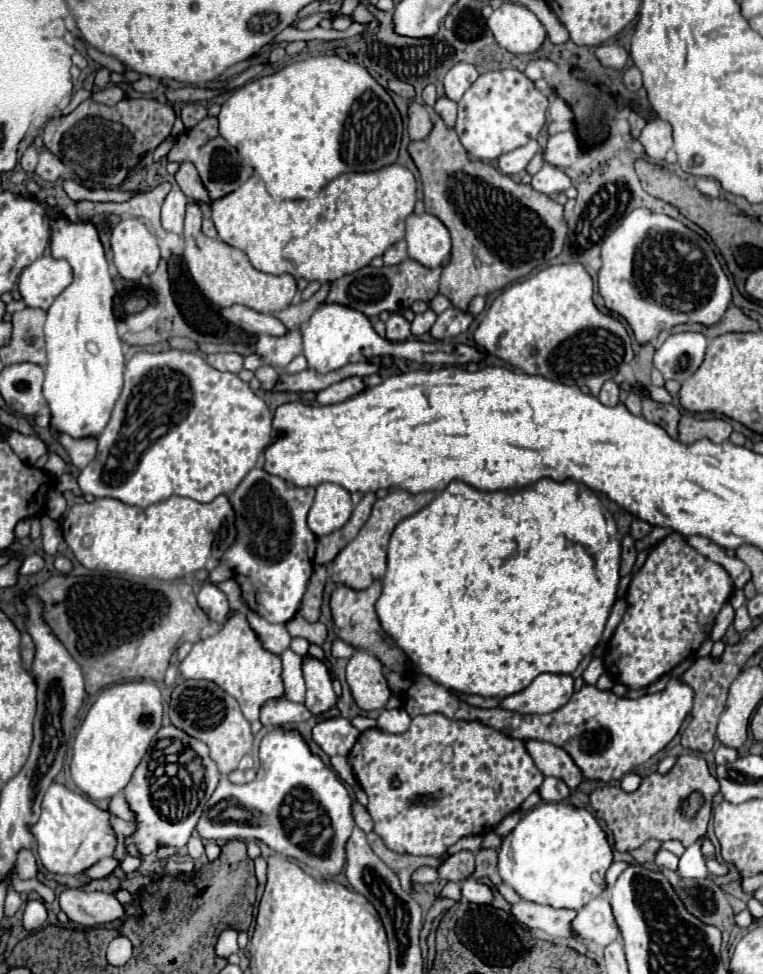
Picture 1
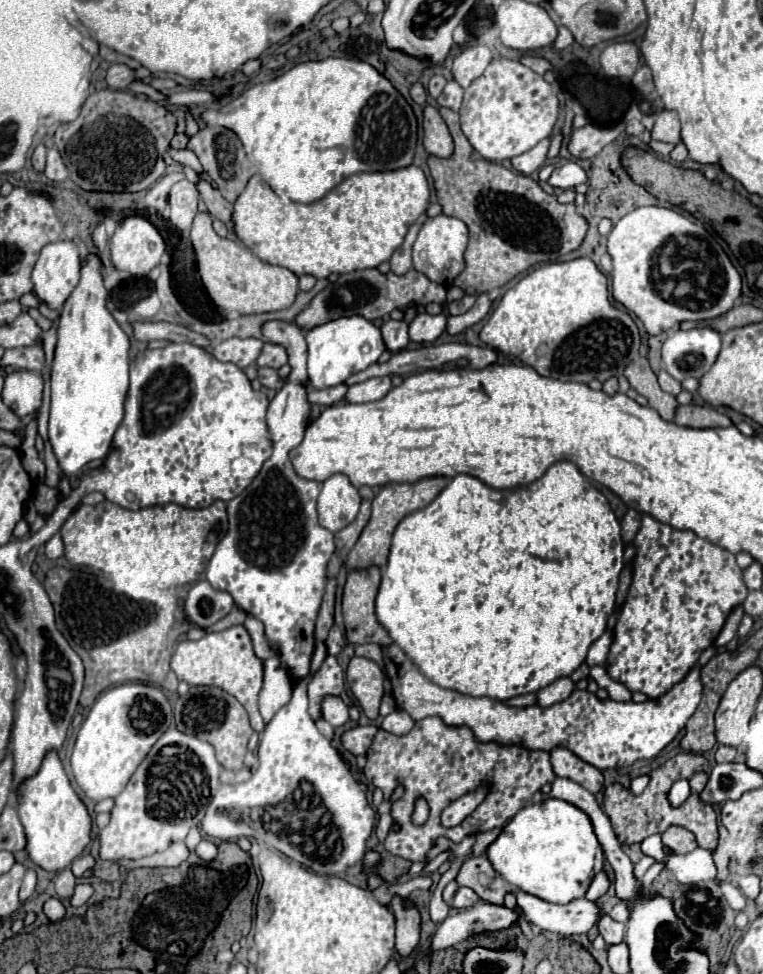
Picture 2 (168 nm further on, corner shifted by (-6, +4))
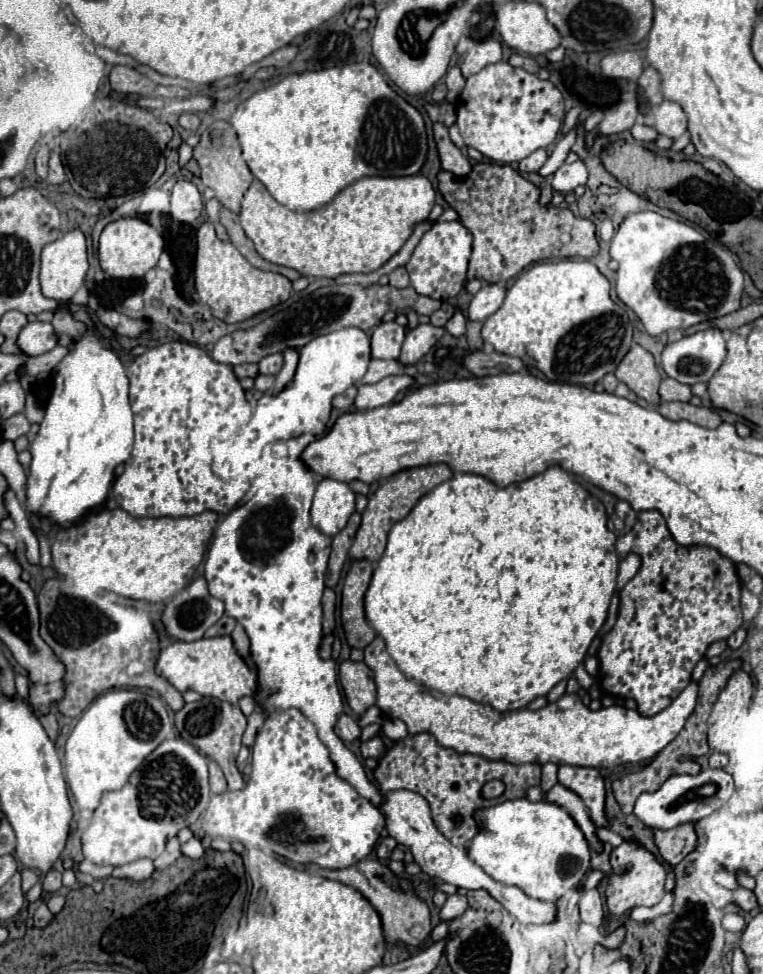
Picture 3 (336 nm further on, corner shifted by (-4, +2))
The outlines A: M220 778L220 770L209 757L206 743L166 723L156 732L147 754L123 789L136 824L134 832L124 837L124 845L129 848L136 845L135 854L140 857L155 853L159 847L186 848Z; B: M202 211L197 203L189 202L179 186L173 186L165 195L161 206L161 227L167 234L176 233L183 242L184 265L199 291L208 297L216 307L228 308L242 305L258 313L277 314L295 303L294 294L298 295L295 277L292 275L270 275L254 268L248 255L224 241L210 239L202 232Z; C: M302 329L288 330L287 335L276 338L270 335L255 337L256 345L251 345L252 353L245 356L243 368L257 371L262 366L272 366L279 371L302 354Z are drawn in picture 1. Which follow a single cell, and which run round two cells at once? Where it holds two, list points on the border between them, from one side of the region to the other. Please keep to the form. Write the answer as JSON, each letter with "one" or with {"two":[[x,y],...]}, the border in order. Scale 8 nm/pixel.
{"A":"one","B":{"two":[[189,202],[184,211],[181,237]]},"C":"one"}

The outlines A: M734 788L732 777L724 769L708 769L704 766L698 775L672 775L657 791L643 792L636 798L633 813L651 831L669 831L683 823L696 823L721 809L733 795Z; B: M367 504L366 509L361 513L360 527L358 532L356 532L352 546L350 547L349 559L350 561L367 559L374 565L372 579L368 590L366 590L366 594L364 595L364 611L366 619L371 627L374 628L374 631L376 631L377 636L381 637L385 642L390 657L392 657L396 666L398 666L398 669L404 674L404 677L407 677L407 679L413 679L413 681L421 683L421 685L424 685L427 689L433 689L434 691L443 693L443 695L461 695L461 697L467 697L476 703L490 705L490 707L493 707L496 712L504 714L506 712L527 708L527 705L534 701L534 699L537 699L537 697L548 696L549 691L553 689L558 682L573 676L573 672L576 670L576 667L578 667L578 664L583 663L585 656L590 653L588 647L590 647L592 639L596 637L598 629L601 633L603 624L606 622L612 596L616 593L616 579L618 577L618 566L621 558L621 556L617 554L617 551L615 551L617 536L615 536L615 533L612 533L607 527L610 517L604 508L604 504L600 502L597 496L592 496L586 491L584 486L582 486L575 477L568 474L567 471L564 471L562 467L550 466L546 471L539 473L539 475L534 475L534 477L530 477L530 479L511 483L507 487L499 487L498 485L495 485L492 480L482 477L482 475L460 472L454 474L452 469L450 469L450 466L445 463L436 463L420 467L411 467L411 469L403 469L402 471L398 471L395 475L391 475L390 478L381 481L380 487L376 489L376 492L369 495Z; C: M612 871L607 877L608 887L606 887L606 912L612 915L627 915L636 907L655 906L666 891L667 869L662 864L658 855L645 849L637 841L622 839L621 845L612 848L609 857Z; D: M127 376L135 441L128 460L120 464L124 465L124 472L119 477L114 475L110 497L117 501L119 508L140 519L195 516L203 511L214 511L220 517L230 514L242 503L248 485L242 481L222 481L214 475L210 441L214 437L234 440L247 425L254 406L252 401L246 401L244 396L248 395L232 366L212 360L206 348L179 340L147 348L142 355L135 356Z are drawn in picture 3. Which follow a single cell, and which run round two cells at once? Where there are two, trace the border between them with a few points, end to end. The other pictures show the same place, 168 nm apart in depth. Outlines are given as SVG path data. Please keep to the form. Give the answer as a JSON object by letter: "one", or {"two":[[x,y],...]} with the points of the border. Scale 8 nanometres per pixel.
{"A":"one","B":{"two":[[455,474],[428,490],[388,530],[385,548],[374,565]]},"C":"one","D":"one"}

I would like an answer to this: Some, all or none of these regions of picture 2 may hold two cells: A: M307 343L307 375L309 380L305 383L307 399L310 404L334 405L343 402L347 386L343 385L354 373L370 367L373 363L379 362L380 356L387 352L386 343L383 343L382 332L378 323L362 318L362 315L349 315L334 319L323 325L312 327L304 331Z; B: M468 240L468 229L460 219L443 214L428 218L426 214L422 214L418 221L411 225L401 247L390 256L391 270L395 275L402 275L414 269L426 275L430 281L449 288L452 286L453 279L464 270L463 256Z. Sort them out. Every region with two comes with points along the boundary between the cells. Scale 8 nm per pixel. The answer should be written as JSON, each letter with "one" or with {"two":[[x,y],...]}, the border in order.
{"A":{"two":[[307,381],[319,389],[342,384]]},"B":{"two":[[427,217],[420,225],[411,245],[412,268]]}}

